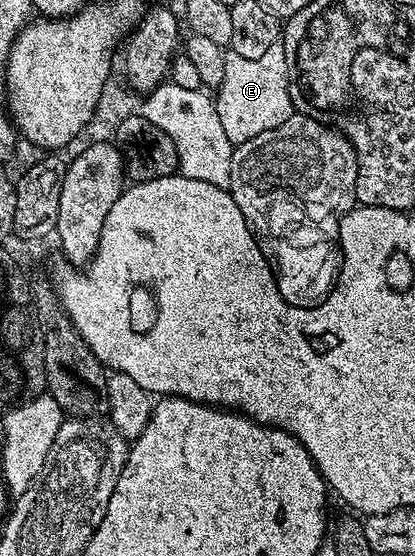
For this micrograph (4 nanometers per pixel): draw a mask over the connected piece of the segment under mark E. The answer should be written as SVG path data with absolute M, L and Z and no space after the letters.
M282 44L269 47L261 59L241 59L241 55L228 52L225 56L225 79L221 79L214 103L217 115L221 115L221 128L233 147L261 135L261 131L273 131L273 127L285 123L293 110Z

